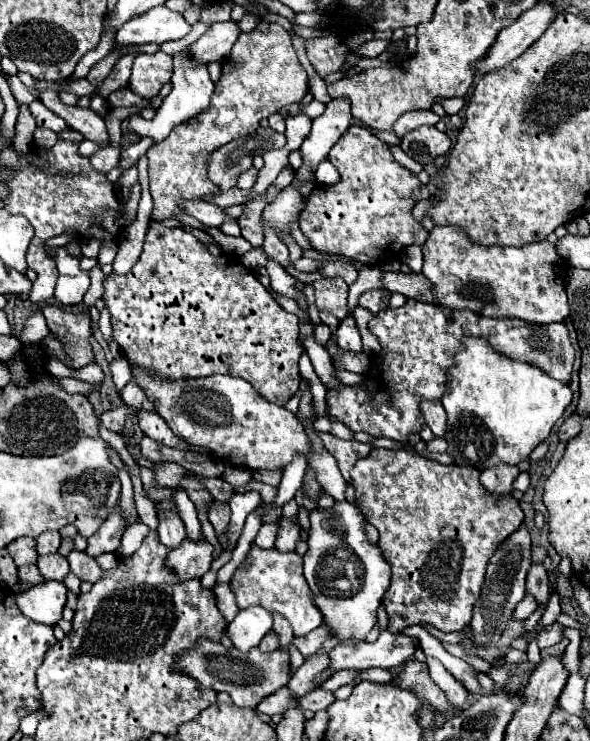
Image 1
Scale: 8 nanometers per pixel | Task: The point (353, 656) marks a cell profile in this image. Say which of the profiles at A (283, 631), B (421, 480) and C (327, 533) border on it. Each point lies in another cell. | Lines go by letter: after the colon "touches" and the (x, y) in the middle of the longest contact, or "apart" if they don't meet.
A: apart
B: touches (392, 631)
C: touches (329, 658)

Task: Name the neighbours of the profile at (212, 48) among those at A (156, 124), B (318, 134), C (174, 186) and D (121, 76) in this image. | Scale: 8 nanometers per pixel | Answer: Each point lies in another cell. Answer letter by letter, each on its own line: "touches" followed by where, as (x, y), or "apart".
A: touches (196, 57)
B: apart
C: touches (232, 47)
D: apart

